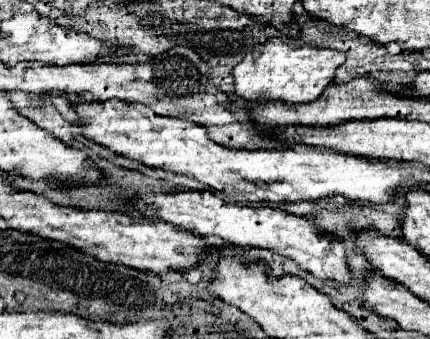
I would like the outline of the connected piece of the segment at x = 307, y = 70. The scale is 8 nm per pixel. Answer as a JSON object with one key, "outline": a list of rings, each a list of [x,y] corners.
{"outline":[[[267,39],[255,45],[255,49],[245,55],[237,67],[233,67],[235,95],[245,101],[265,101],[279,99],[287,103],[309,103],[317,99],[325,87],[333,81],[337,67],[345,63],[345,53],[321,47],[289,47],[281,39]]]}

